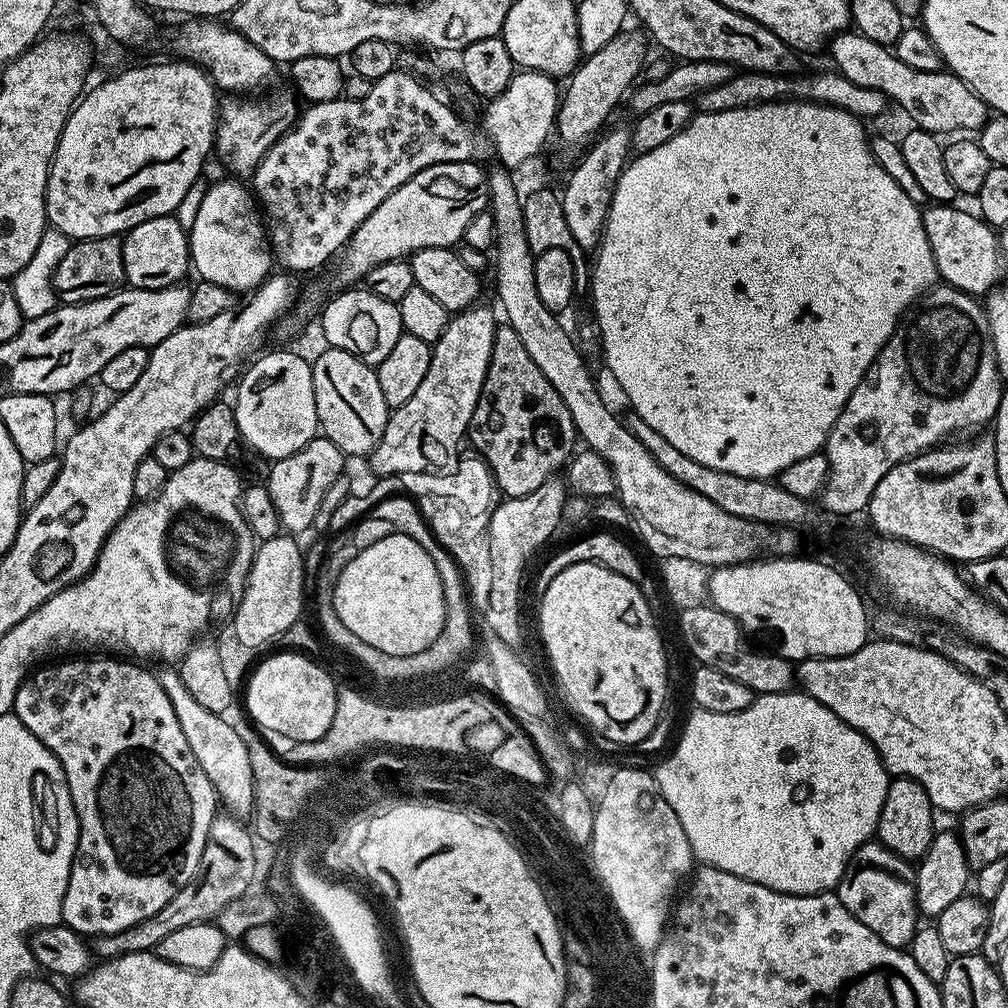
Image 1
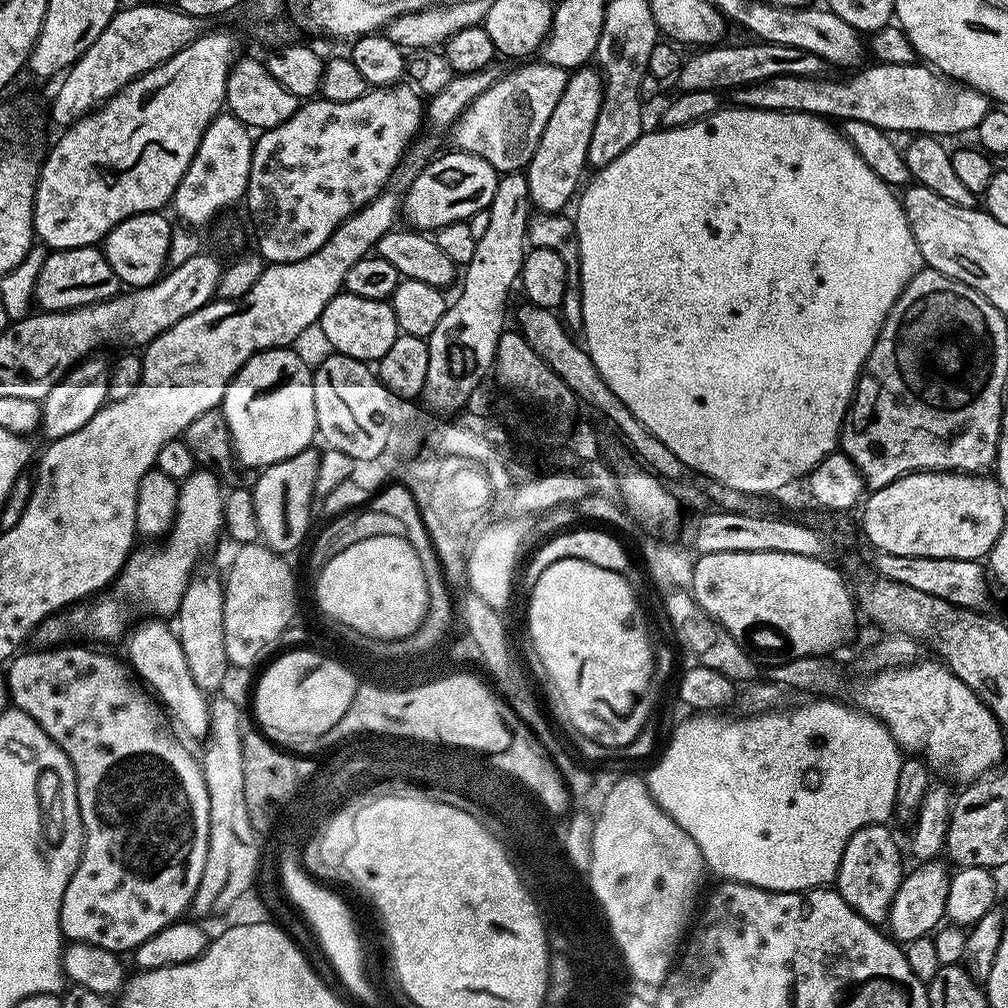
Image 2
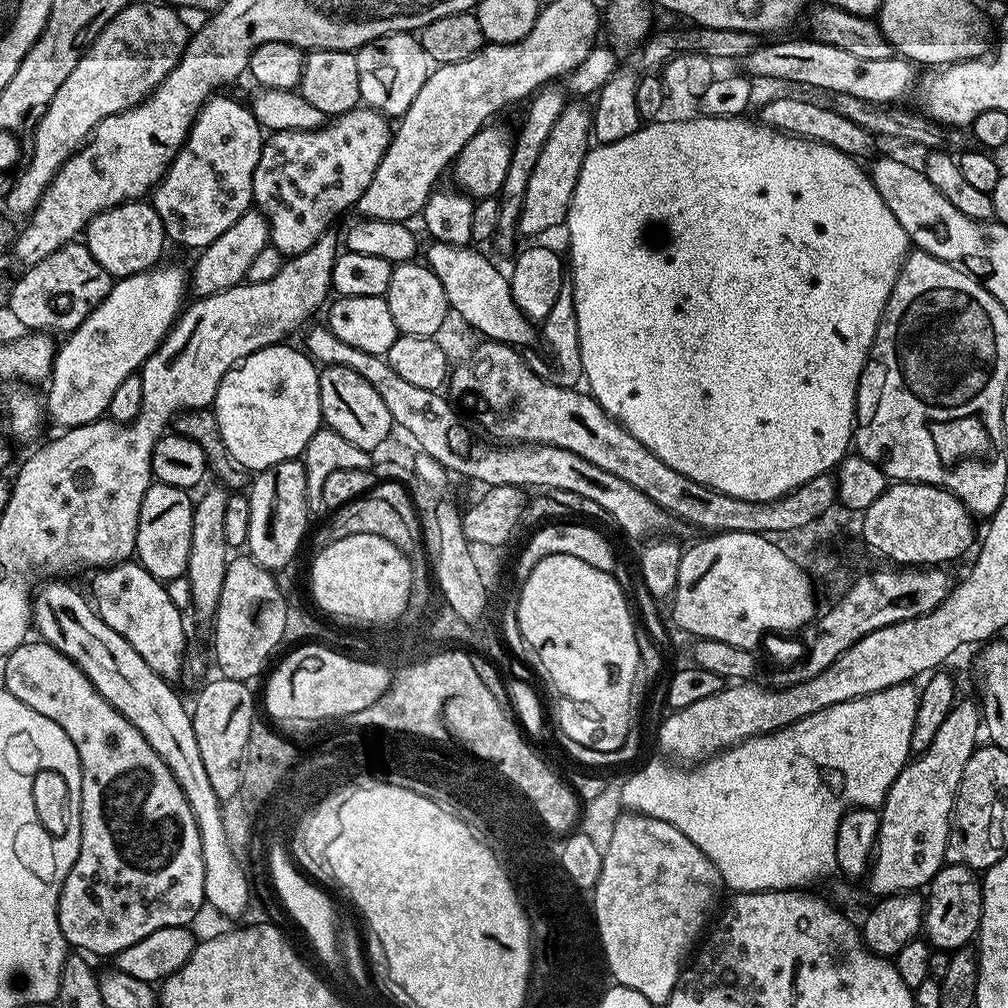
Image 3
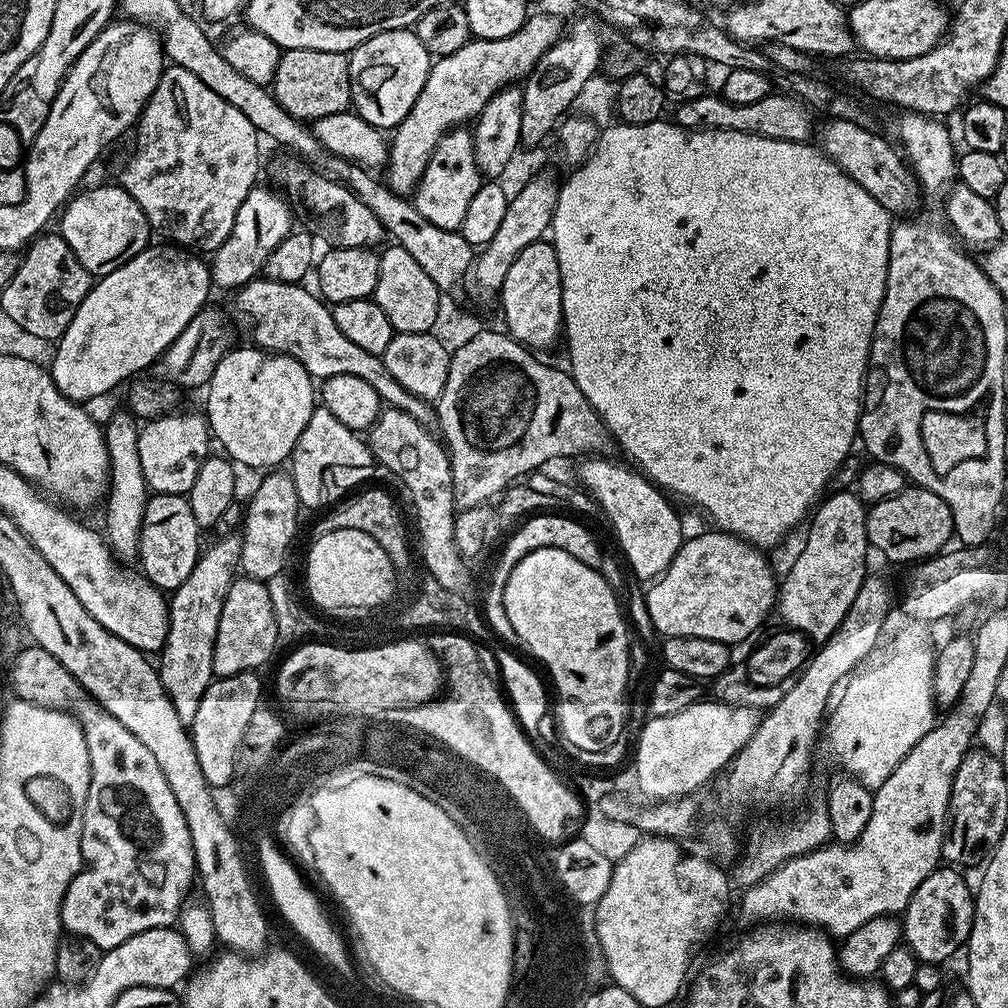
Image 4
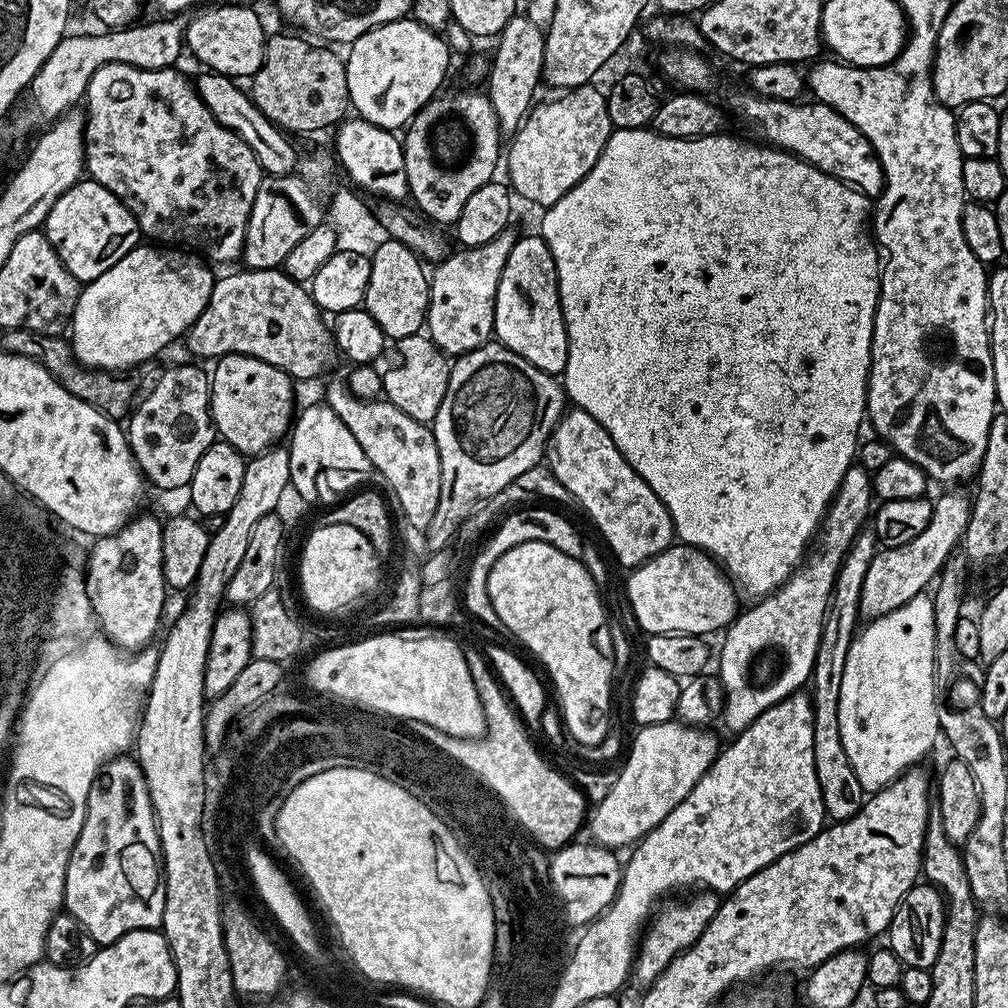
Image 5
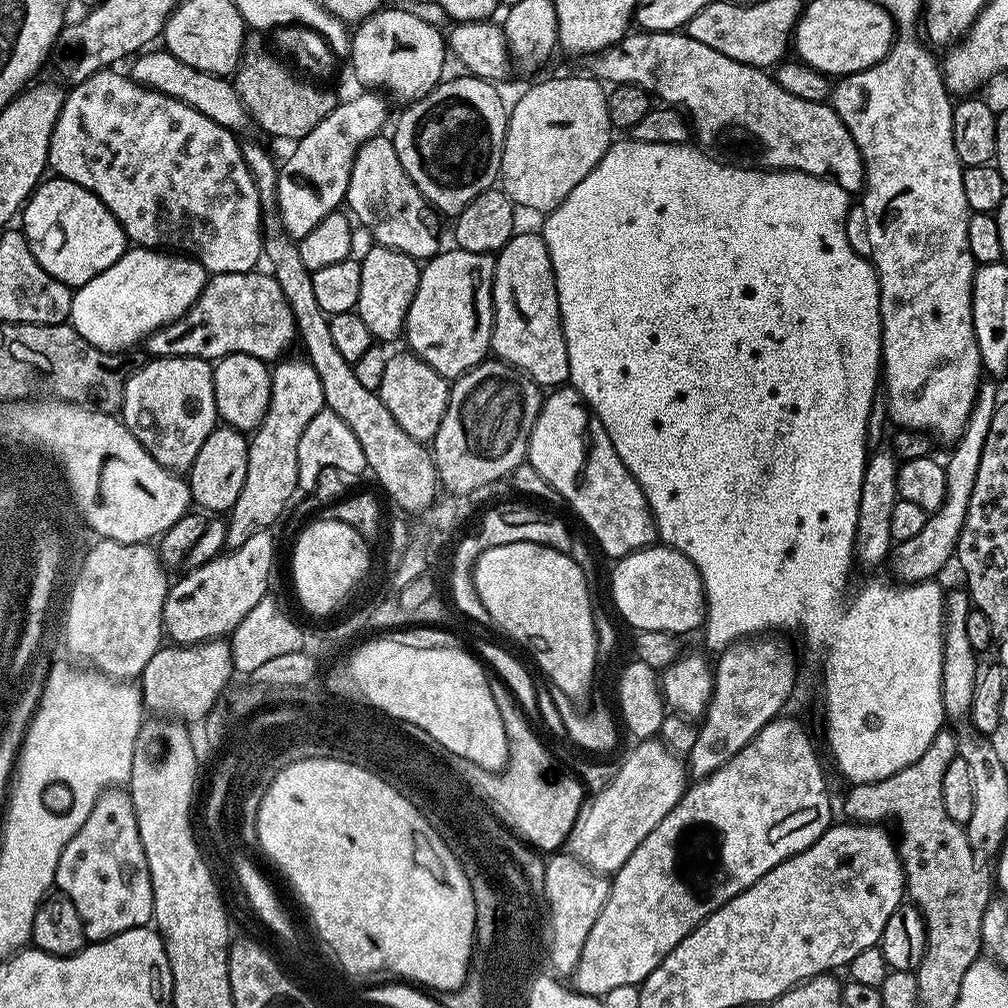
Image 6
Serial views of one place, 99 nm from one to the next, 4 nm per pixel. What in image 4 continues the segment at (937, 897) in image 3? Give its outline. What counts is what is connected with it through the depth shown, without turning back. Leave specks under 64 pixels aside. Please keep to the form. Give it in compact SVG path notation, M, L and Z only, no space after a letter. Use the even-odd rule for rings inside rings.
M952 866L937 867L914 890L907 908L902 913L902 940L922 964L943 965L968 942L974 918L973 889L964 881L963 871Z

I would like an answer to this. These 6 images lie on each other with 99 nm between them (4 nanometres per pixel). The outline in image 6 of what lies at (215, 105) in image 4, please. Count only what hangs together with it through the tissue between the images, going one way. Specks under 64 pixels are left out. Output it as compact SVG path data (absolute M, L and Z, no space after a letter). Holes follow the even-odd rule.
M105 70L86 78L81 84L75 85L65 95L64 105L58 114L58 122L54 126L54 134L50 138L48 147L48 168L51 169L59 179L69 180L86 190L90 190L100 201L106 205L118 218L122 230L128 235L133 245L157 250L175 250L177 253L191 256L197 260L210 274L221 272L222 274L238 274L239 272L250 272L261 263L264 251L264 234L260 223L260 199L258 190L254 186L254 178L242 158L240 140L228 129L218 126L206 114L202 114L196 108L186 106L178 98L170 98L166 94L156 92L152 88L146 88L132 79L131 75L124 76L120 70Z

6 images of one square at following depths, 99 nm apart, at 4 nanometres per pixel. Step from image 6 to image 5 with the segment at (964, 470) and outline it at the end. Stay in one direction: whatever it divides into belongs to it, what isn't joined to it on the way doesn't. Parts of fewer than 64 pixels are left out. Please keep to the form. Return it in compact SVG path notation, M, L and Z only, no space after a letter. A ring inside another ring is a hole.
M948 490L945 496L935 497L930 526L918 538L912 538L906 546L881 547L877 551L870 570L866 570L866 582L862 582L860 616L865 621L890 614L898 606L906 606L910 598L921 595L927 589L924 587L937 579L950 554L961 547L968 519L972 517L972 500L956 491L960 490Z

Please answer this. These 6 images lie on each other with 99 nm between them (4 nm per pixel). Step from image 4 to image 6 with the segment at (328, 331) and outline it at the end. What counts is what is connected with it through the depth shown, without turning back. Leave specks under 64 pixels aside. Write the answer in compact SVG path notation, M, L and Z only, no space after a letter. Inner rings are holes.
M253 270L238 274L209 275L202 294L174 322L152 332L143 341L143 351L149 357L200 356L215 362L230 354L246 354L265 362L276 362L285 355L292 340L297 339L296 319L282 294L282 286L267 271Z

